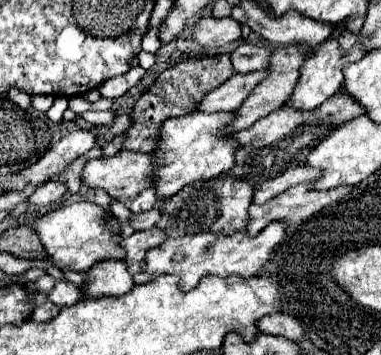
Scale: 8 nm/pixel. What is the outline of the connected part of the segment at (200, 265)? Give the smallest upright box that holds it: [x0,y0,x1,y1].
[144,221,286,291]

